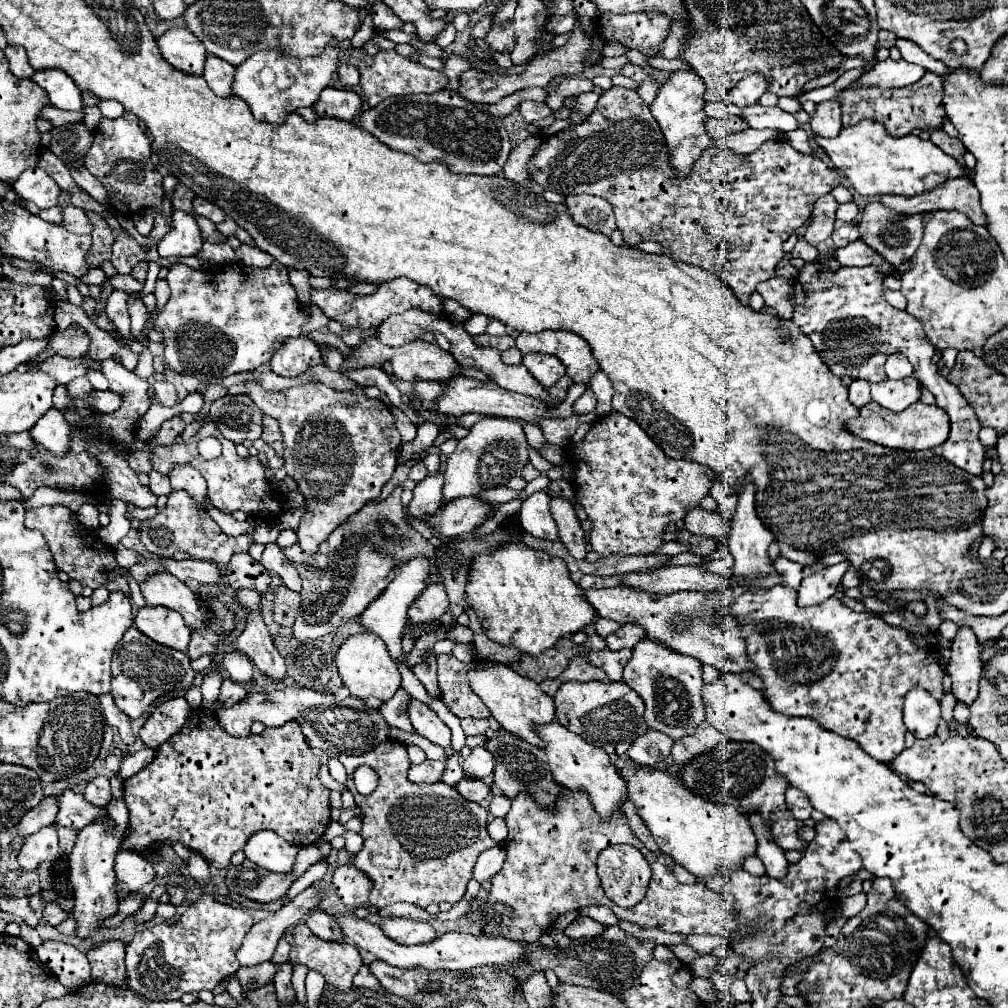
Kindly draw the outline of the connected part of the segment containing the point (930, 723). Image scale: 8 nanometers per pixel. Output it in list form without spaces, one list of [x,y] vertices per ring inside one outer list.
[[[912,689],[904,695],[904,723],[916,737],[930,737],[936,733],[940,721],[940,703],[930,697],[926,689]]]

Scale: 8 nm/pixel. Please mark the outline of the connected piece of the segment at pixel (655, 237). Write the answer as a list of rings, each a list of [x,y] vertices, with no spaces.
[[[610,87],[602,93],[596,111],[588,119],[548,137],[536,149],[530,169],[542,189],[552,189],[560,195],[588,193],[604,197],[614,207],[616,223],[626,245],[638,245],[642,241],[662,243],[664,255],[718,275],[744,305],[748,305],[750,293],[760,281],[776,275],[776,265],[784,259],[782,243],[810,219],[814,201],[840,185],[838,173],[826,167],[818,157],[802,155],[788,141],[780,139],[766,141],[748,155],[708,147],[688,177],[672,177],[672,169],[668,169],[668,147],[664,145],[660,125],[656,125],[656,119],[640,95],[624,87]]]

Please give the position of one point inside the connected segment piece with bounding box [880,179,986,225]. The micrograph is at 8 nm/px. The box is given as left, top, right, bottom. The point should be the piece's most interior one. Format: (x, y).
(960, 194)

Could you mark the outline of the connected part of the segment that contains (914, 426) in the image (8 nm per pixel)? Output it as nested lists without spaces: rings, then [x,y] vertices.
[[[870,401],[860,409],[860,415],[856,419],[850,419],[846,423],[846,431],[852,435],[866,439],[870,443],[892,447],[892,449],[904,449],[904,451],[920,451],[920,449],[932,449],[936,445],[942,445],[950,431],[948,415],[936,407],[936,405],[924,405],[922,401],[910,405],[908,409],[900,413],[892,413],[884,407],[880,407],[876,401]]]

